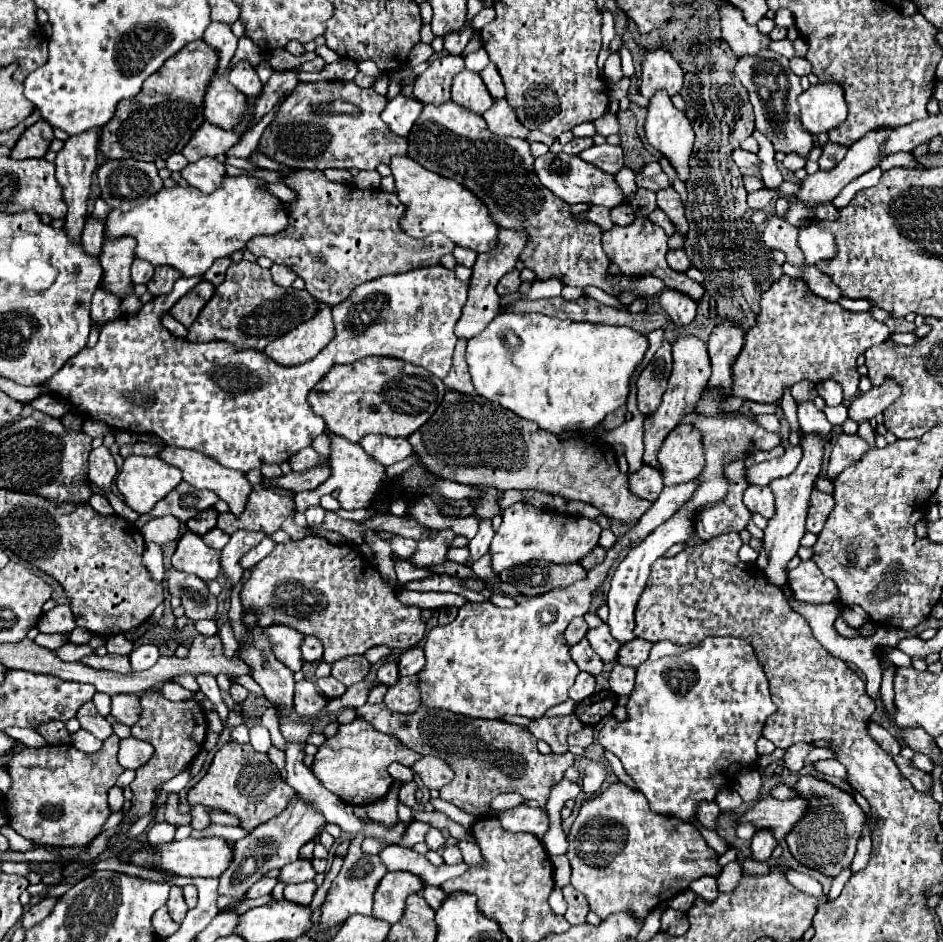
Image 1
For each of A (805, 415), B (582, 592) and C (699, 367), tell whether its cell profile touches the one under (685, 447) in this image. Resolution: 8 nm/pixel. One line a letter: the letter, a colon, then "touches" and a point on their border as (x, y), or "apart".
A: apart
B: touches (681, 482)
C: touches (662, 445)

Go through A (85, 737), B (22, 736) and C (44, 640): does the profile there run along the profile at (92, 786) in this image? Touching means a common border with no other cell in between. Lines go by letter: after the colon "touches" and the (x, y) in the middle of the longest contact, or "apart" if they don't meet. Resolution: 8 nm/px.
A: touches (85, 752)
B: touches (35, 748)
C: apart

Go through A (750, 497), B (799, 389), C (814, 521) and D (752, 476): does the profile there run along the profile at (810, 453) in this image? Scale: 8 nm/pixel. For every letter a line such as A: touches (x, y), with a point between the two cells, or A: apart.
A: touches (774, 501)
B: apart
C: touches (807, 510)
D: touches (793, 470)

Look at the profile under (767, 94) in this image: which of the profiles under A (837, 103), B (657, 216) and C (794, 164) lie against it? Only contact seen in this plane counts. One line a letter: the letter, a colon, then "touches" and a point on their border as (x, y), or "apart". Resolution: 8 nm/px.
A: touches (800, 119)
B: apart
C: touches (797, 155)

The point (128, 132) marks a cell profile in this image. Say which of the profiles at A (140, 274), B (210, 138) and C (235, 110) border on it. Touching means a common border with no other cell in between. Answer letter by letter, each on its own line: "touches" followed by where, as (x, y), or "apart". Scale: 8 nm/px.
A: apart
B: touches (192, 137)
C: touches (203, 98)

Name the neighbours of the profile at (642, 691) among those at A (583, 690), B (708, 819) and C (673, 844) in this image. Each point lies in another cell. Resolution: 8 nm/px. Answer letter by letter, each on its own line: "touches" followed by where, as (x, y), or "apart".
A: apart
B: touches (702, 801)
C: touches (661, 813)

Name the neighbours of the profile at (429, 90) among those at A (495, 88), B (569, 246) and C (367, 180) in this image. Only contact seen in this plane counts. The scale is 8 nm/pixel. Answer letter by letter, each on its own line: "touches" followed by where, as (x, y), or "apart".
A: apart
B: touches (437, 104)
C: apart

